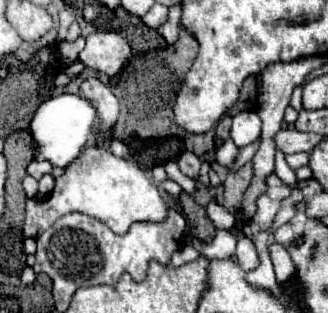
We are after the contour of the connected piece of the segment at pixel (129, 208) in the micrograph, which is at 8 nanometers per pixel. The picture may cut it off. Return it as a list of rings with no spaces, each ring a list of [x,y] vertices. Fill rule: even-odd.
[[[106,147],[86,149],[82,157],[72,163],[62,177],[56,179],[54,191],[44,201],[26,201],[24,237],[36,239],[56,219],[74,211],[102,221],[118,235],[126,233],[128,227],[136,221],[164,221],[168,215],[164,199],[160,197],[156,185],[148,179],[148,175],[136,163],[122,157],[114,157]]]

